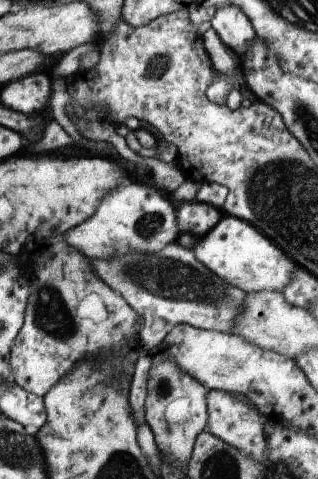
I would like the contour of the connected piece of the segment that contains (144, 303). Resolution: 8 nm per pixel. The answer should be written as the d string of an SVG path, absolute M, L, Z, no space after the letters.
M176 240L154 254L123 250L121 256L110 260L90 259L89 264L92 272L140 316L140 342L146 346L160 344L178 324L230 333L234 316L240 314L246 296L242 290L208 272L194 258L192 249L180 246Z

